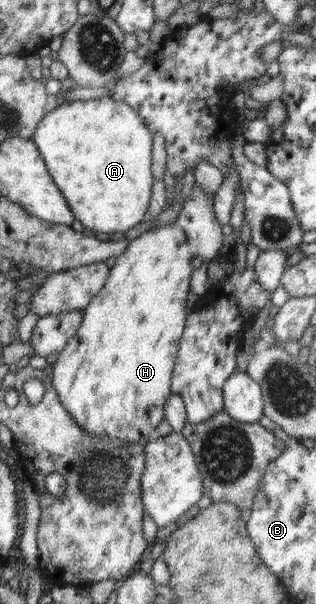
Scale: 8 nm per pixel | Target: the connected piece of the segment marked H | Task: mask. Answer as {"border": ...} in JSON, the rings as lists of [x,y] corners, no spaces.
{"border":[[[167,224],[167,226],[157,226],[154,230],[149,230],[141,234],[137,238],[131,240],[125,251],[116,257],[115,265],[110,269],[109,277],[97,293],[89,302],[89,305],[83,311],[83,317],[80,326],[77,328],[77,333],[68,341],[68,344],[59,352],[59,357],[52,364],[53,372],[52,384],[57,392],[59,402],[63,404],[65,410],[69,412],[69,416],[73,418],[73,422],[83,428],[85,432],[89,432],[91,436],[105,436],[105,438],[115,438],[121,442],[146,442],[155,431],[158,425],[164,419],[164,407],[167,398],[172,394],[170,383],[172,371],[177,359],[178,345],[181,341],[181,336],[189,314],[185,310],[187,295],[189,295],[189,281],[191,272],[194,270],[191,265],[191,257],[195,256],[187,244],[187,236],[183,233],[182,227],[176,224]]]}

